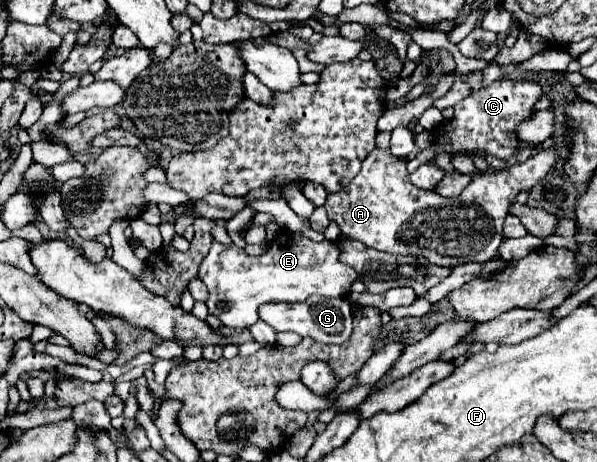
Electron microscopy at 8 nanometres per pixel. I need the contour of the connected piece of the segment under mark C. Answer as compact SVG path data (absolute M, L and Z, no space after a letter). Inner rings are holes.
M480 72L462 74L462 82L472 88L470 96L454 106L454 118L442 122L432 130L436 156L446 152L450 156L470 156L486 158L496 156L508 160L520 152L520 142L516 138L516 126L534 114L534 104L544 94L542 84L534 80L510 80L498 78L490 86L484 86Z

